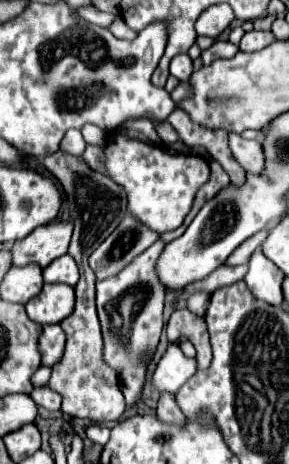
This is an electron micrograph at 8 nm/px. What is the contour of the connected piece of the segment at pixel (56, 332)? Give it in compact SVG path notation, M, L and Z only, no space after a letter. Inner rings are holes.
M44 325L38 349L42 355L42 365L52 367L56 361L60 361L64 353L64 331L60 329L60 325Z

